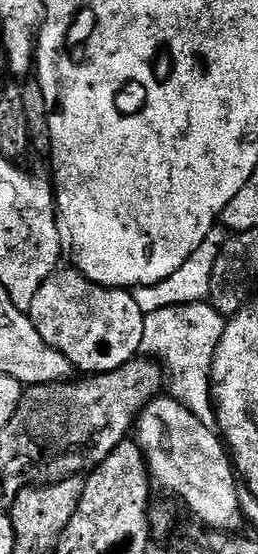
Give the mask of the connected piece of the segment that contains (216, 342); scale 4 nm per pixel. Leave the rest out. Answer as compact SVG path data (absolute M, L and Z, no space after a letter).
M178 304L144 315L142 351L162 363L169 377L169 392L197 418L207 420L213 412L213 369L225 329L225 317L214 304Z

